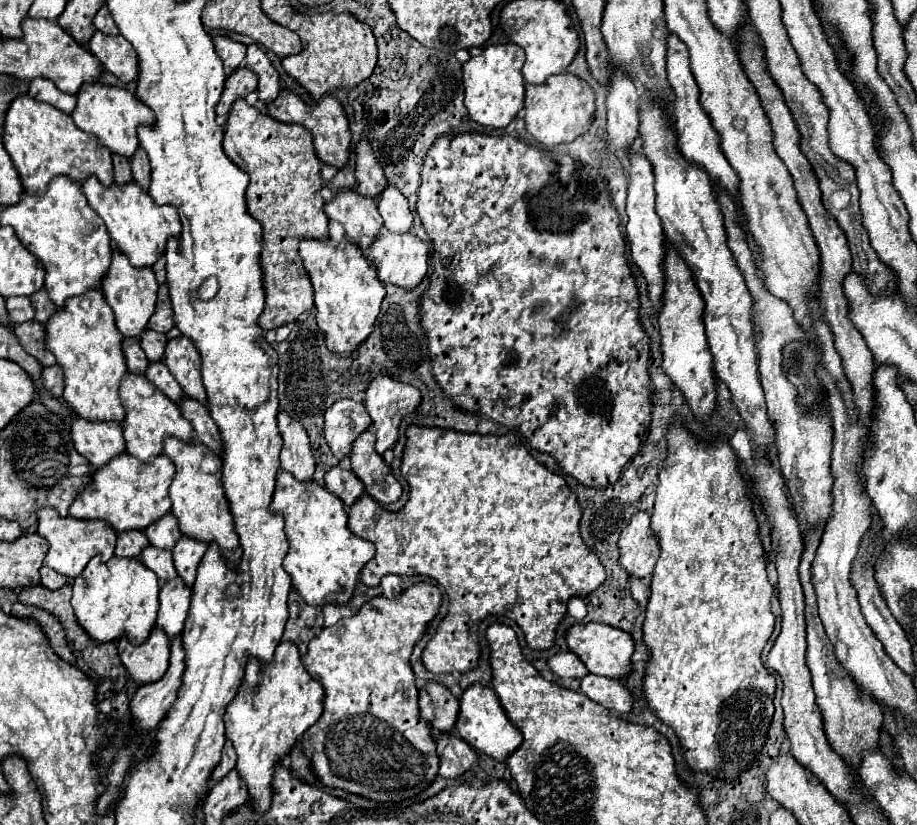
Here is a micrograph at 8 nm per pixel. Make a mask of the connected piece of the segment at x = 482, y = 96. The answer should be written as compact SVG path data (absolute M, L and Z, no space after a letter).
M507 42L495 44L481 50L481 54L471 56L469 62L463 64L463 84L465 84L465 106L469 116L481 124L491 128L505 128L523 108L525 96L525 80L521 76L521 64L525 62L525 54L521 46Z

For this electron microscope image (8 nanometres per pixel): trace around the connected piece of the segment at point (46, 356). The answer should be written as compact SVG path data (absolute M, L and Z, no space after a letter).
M25 322L13 326L13 332L25 352L35 356L43 366L53 366L55 356L45 348L45 326L41 322Z

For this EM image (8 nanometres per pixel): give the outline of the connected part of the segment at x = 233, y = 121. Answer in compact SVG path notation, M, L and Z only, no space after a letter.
M237 100L227 116L225 124L225 138L223 148L225 154L237 164L241 170L245 170L251 178L247 186L247 210L249 214L261 222L263 226L263 252L261 252L261 264L265 274L265 310L259 316L259 326L263 330L273 330L279 326L285 326L293 320L297 320L299 314L309 312L313 308L313 286L309 280L309 274L305 272L305 266L299 256L299 242L301 238L329 238L329 218L323 210L323 198L321 198L321 160L317 160L317 154L313 152L313 136L299 126L299 124L281 124L269 116L263 116L257 108L249 106L245 100Z

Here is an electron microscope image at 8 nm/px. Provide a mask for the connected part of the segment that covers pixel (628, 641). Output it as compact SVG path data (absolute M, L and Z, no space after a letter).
M597 622L575 624L567 632L567 644L569 644L569 650L581 658L581 662L587 666L587 670L591 674L607 676L613 680L621 680L631 674L631 656L635 652L635 642L633 642L631 634L627 634L619 628L613 628L607 624L597 624Z

